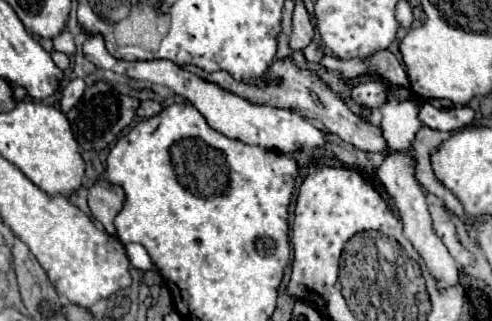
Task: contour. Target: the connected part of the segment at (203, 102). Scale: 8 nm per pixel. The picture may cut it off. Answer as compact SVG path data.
M88 34L86 42L84 42L84 56L98 68L106 68L106 70L124 74L134 80L144 80L148 84L160 84L160 86L170 88L178 96L184 96L186 100L190 100L216 132L220 132L232 140L240 140L244 144L256 144L256 146L262 146L268 150L278 150L284 154L290 154L302 146L308 146L308 148L324 146L322 130L316 124L312 124L308 118L302 118L302 116L294 114L292 110L272 108L272 106L264 106L264 104L252 104L250 100L244 100L242 96L204 80L194 72L180 68L172 60L150 60L150 62L118 60L106 50L104 38L100 34Z

